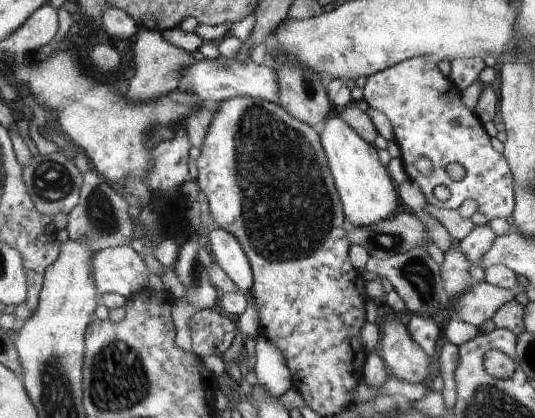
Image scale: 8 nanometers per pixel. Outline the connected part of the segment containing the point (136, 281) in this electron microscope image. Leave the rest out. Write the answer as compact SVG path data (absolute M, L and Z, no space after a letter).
M130 246L94 253L90 275L98 295L114 293L128 299L148 288L149 269Z

